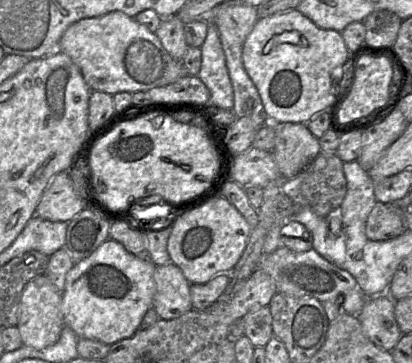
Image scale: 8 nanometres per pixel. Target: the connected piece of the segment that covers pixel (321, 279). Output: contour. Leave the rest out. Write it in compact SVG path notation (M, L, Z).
M280 246L274 252L262 255L258 269L266 272L274 280L277 293L294 297L313 297L321 303L336 301L344 313L352 316L357 316L361 312L368 299L349 272L337 267L314 249L294 252Z

